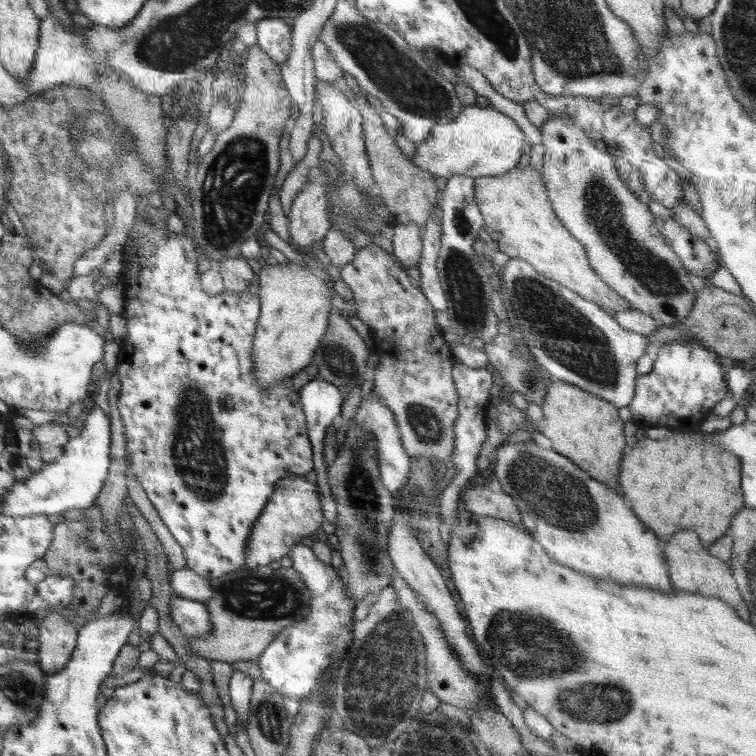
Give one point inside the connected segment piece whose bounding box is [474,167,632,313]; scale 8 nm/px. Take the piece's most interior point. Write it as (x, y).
(517, 215)

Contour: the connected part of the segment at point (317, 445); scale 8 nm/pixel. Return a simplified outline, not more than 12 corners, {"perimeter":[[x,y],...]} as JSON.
{"perimeter":[[318,376],[299,392],[317,474],[322,514],[336,523],[323,459],[327,429],[345,394]]}

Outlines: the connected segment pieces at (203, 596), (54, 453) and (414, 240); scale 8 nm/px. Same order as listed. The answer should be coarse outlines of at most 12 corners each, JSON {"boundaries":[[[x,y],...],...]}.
{"boundaries":[[[171,570],[174,595],[200,603],[214,594],[208,579]],[[36,426],[33,435],[44,466],[64,452],[66,428]],[[394,223],[394,249],[404,269],[418,266],[423,250],[416,223]]]}

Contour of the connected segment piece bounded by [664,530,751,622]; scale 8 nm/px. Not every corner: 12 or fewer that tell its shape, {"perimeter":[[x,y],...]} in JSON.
{"perimeter":[[693,530],[666,542],[674,590],[718,598],[751,613],[728,562]]}

